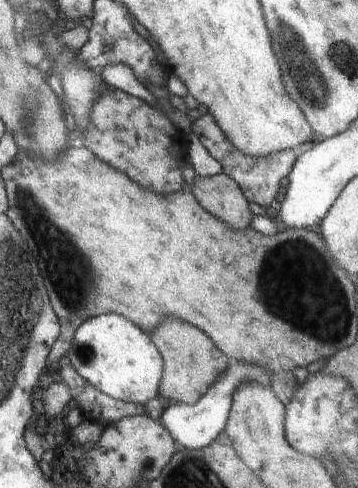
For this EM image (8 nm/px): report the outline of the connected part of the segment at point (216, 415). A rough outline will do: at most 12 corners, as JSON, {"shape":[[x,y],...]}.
{"shape":[[230,360],[198,402],[171,402],[159,419],[179,448],[225,430],[233,392],[262,368]]}

